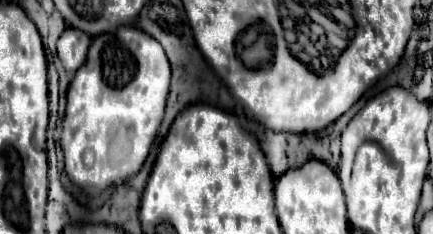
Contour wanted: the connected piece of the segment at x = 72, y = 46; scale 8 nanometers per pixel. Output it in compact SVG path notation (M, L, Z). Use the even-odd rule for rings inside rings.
M67 28L59 42L57 42L57 54L59 60L63 64L63 68L67 70L67 76L73 78L75 72L83 66L87 50L91 44L91 36L85 36L85 32L77 30L77 28Z

